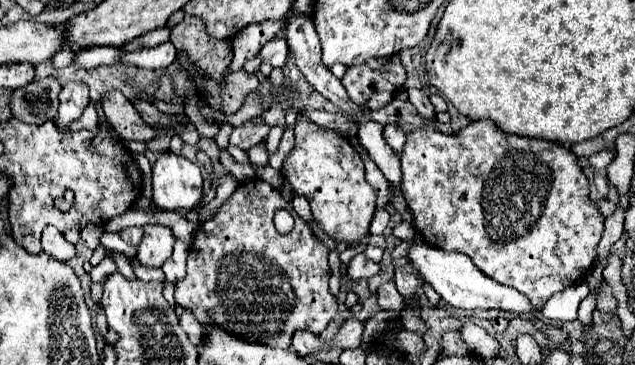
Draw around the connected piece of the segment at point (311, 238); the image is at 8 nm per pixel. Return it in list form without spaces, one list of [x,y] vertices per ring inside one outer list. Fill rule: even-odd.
[[[260,178],[244,180],[236,188],[232,198],[214,214],[214,218],[200,226],[192,248],[194,252],[188,254],[188,274],[182,282],[176,284],[174,298],[178,306],[190,308],[198,322],[210,320],[250,342],[288,348],[296,330],[320,334],[338,310],[336,296],[330,294],[328,288],[328,248],[320,242],[318,236],[314,236],[308,222],[296,214],[292,202],[286,202],[280,190]],[[278,208],[286,208],[294,216],[294,230],[290,234],[278,234],[272,224],[274,212]]]

